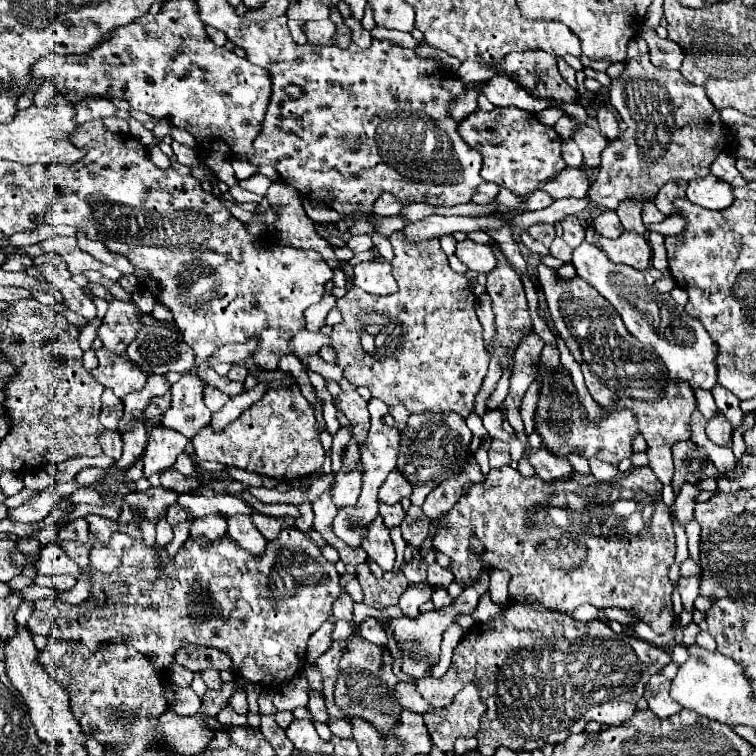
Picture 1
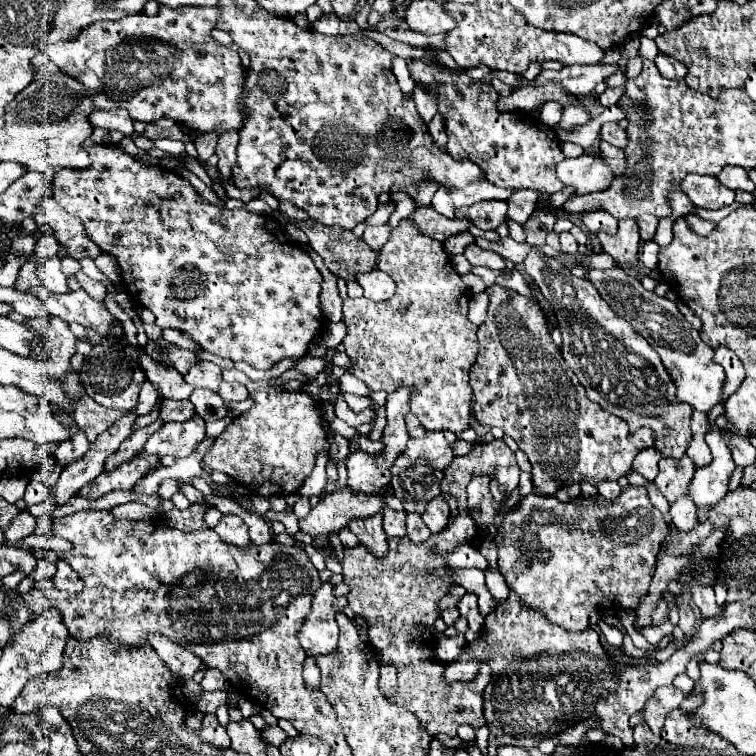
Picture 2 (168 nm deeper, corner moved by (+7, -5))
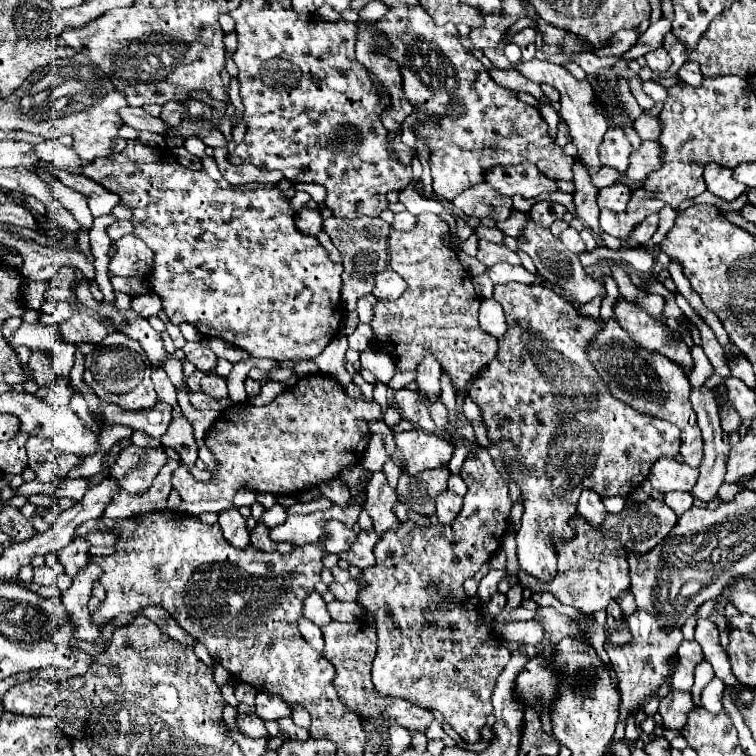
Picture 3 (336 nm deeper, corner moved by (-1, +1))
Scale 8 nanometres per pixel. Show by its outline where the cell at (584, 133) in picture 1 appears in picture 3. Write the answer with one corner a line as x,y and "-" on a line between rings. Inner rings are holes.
643,142
639,150
635,150
629,158
627,176
637,180
635,184
645,182
645,178
661,168
661,144
659,142

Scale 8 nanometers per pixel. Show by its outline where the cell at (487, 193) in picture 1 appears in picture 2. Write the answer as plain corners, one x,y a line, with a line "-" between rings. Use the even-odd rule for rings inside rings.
488,200
465,207
457,212
457,216
467,216
480,229
495,230
506,220
507,203
500,200

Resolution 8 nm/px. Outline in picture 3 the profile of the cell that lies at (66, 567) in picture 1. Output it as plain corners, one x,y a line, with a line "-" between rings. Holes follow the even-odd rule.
39,566
39,568
35,568
35,572
33,572
33,582
35,582
35,584
49,586
49,584
55,584
55,580
57,580
57,574
55,574
55,570
49,568
49,566

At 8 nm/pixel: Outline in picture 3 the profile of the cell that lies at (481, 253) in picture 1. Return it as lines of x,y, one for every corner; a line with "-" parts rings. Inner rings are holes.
479,240
479,252
477,252
477,260
481,264
485,264
487,268
495,266
497,262
509,262
509,264
521,264
519,256
509,250
507,246
503,244
493,244
493,242
487,242
487,240

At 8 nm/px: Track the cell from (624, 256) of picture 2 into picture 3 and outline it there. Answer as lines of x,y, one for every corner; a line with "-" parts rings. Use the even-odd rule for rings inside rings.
637,188
631,194
629,206
621,214
611,212
611,210
601,210
601,218
599,218
601,230
615,236
615,238
619,238
619,240
627,240
629,232
641,220
645,220
645,216
655,214
655,212
661,210
663,202
659,202
659,200
643,200
650,197
651,193
646,191
645,188

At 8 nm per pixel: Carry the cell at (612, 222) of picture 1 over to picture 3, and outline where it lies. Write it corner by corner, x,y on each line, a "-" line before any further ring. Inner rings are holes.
615,182
607,188
601,188
597,202
599,202
599,208
621,212
621,210
625,210
629,198
631,198
631,188
623,182

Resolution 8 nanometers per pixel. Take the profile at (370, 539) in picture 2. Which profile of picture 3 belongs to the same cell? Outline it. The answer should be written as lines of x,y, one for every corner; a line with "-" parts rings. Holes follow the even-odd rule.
383,470
373,472
369,478
369,484
367,484
365,510
369,512
377,534
385,534
387,530
395,530
399,526
399,520
393,514
395,502
397,502
397,494
389,486
385,472

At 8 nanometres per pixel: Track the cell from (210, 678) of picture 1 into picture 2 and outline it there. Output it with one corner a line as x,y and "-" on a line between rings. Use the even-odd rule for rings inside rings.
203,692
199,702
197,702
197,708
201,712
215,712
219,706
225,706
227,704
227,692

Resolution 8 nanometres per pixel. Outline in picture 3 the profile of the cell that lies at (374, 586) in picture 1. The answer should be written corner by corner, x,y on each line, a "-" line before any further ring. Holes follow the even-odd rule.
485,447
477,448
477,458
465,460
461,478
467,484
465,504
459,516
449,526
417,526
415,522
401,522
397,530
383,534
375,546
377,564
363,570
363,578
369,582
369,588
363,590
357,602
373,612
377,618
377,636
379,650
373,660
373,684
381,694
405,698
421,708
437,710
453,726
453,730
467,742
481,742
481,728
487,722
487,716
493,712
491,694
497,682
497,676
507,666
511,654
503,644
497,644
493,632
477,632
475,626
465,630
451,624
451,612
457,612
463,604
469,602
469,596
463,590
465,578
473,578
475,572
501,548
505,530
509,528
509,488
505,478
495,468
495,462
487,454
-
441,596
451,596
447,602
441,602
-
491,640
491,644
489,644

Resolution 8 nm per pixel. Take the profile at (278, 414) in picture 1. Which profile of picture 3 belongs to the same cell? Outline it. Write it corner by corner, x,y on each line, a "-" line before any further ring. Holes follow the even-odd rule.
311,374
299,380
295,386
277,394
277,398
267,406
257,408
251,404
233,404
223,410
205,436
205,444
219,464
217,472
211,476
211,480
196,481
186,466
181,465
173,472
171,482
183,502
233,500
239,490
295,496
325,480
337,478
349,466
357,466
371,436
369,426
381,418
383,412
375,400
351,398
335,378
325,374

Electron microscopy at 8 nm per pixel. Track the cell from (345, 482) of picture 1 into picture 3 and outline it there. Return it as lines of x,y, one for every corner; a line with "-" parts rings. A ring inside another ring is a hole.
425,430
399,432
395,434
395,442
395,450
405,456
405,466
401,468
409,474
417,474
427,468
449,466
455,450
455,444
449,438

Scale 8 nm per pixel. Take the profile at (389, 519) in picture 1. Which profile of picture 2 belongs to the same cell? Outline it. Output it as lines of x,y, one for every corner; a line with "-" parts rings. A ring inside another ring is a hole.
385,508
385,512
383,512
383,530
385,530
387,538
391,538
391,536
403,538
405,536
405,516
407,516
407,512
397,512
397,510

